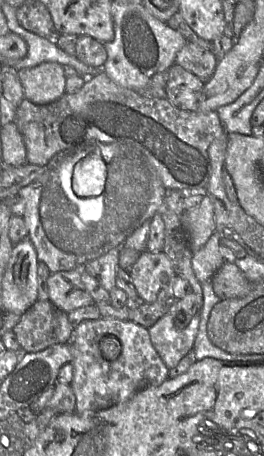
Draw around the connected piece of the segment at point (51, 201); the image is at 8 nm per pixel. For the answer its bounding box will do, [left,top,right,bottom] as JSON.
[18,140,167,273]

